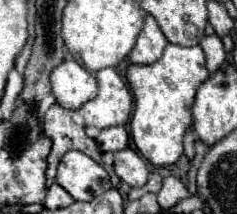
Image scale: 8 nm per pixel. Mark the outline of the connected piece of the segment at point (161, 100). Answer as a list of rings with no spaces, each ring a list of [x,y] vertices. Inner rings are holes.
[[[168,43],[164,55],[152,65],[130,65],[126,79],[134,93],[134,117],[130,119],[130,133],[136,149],[154,165],[174,165],[184,153],[184,133],[192,125],[192,105],[196,89],[210,77],[206,69],[204,51],[196,47],[180,47]]]

